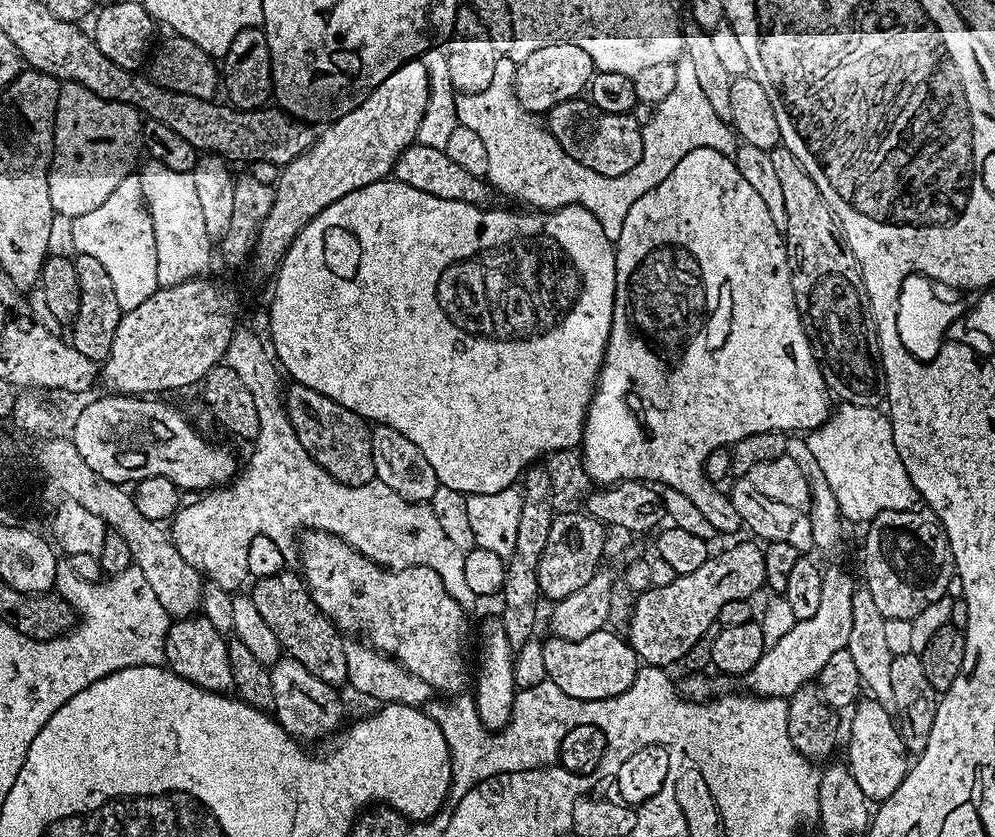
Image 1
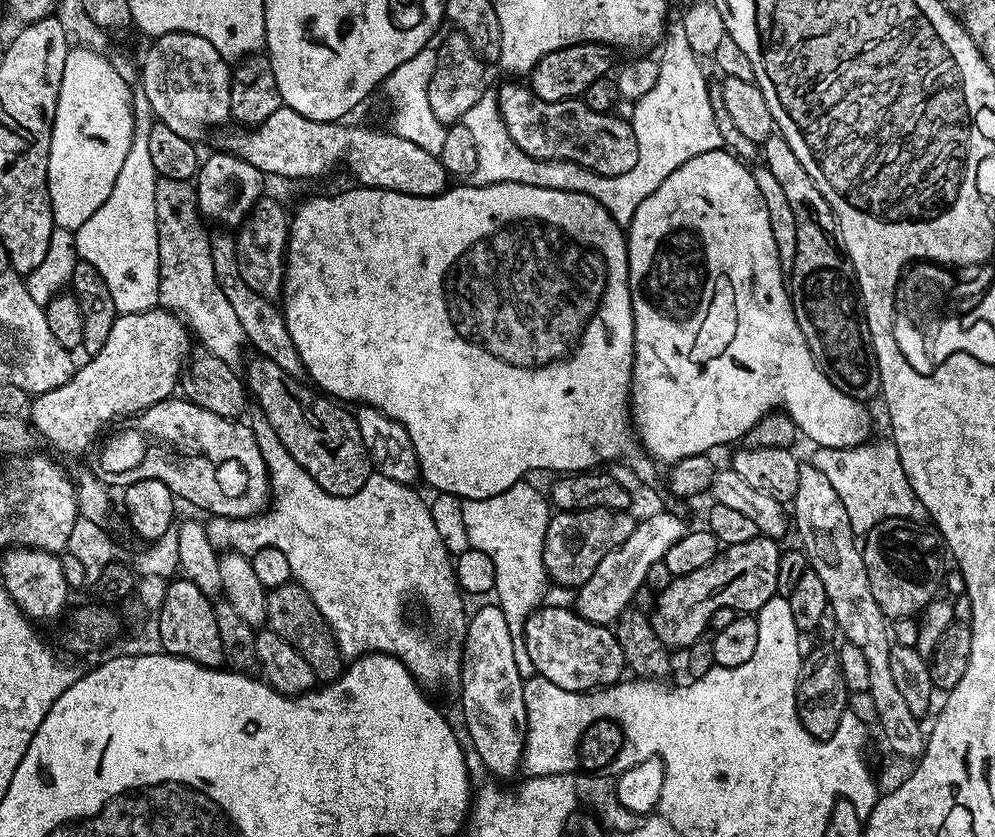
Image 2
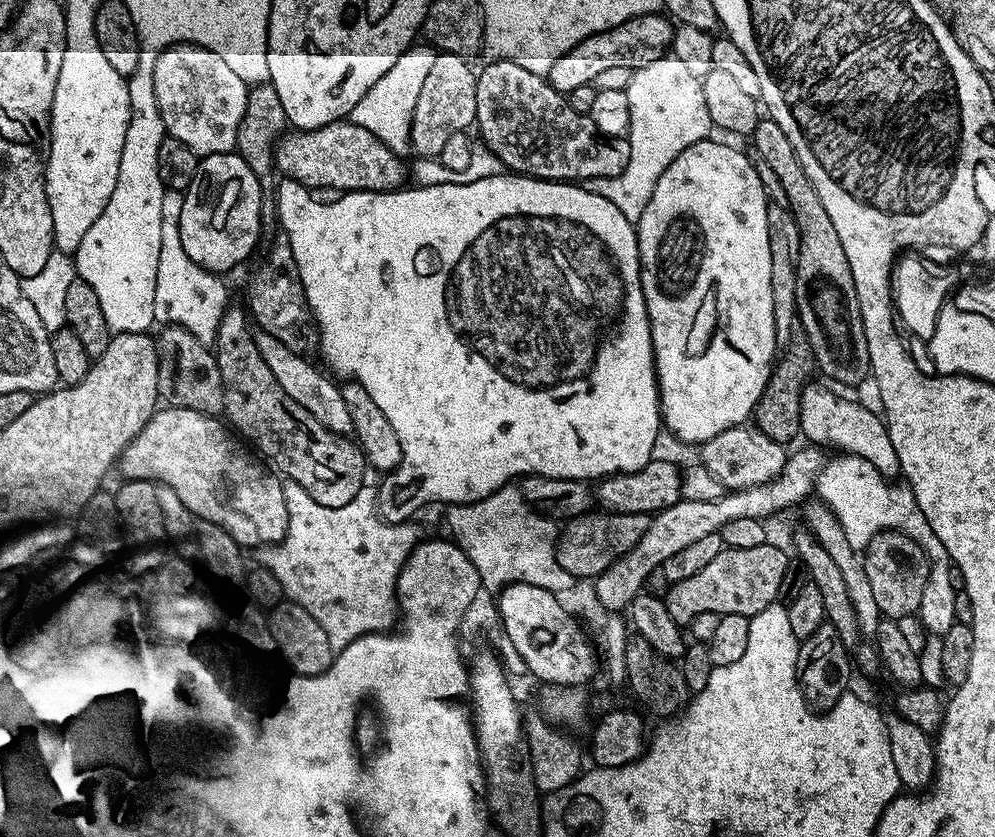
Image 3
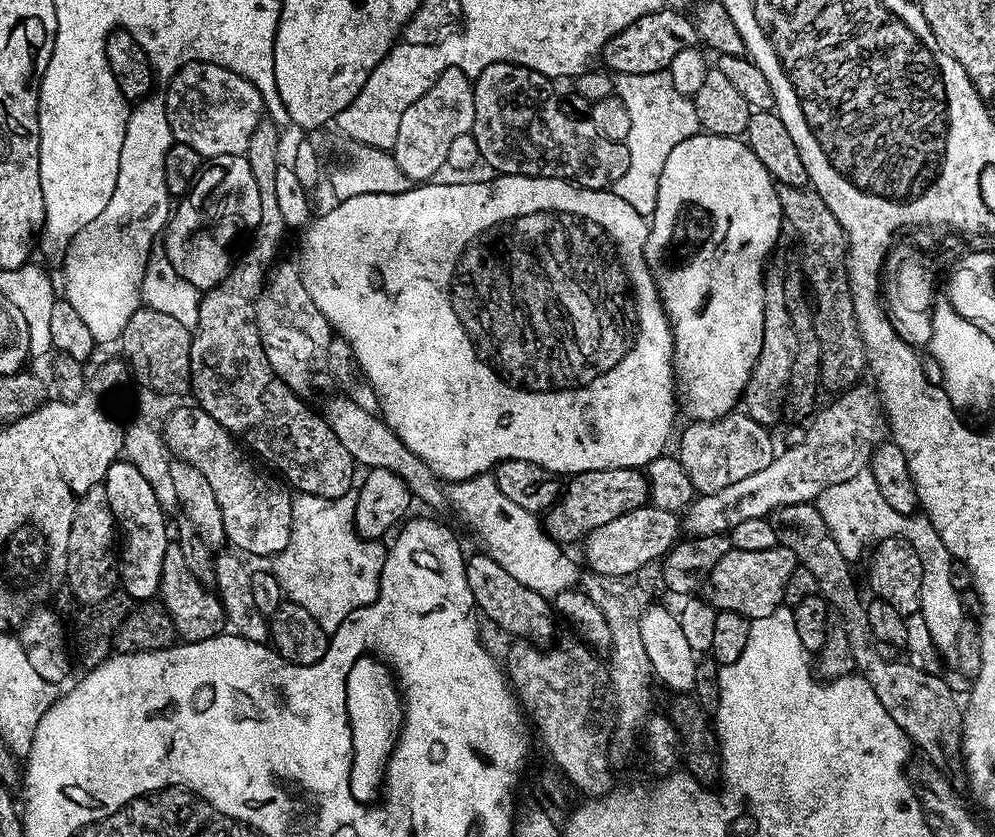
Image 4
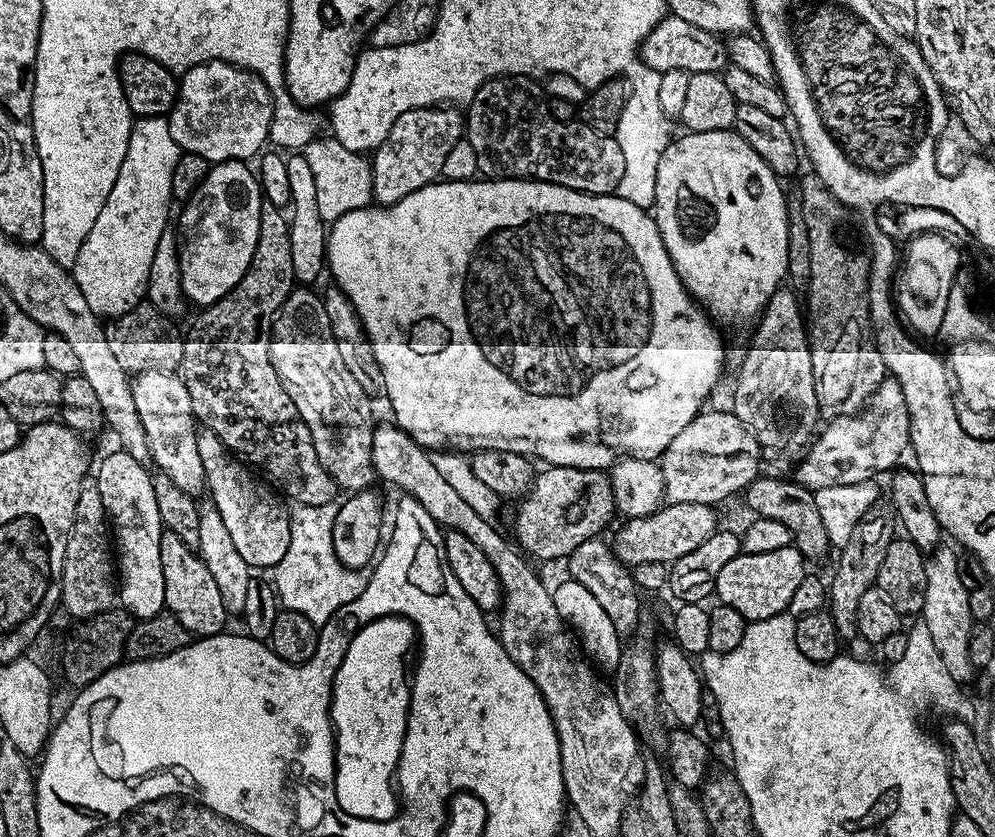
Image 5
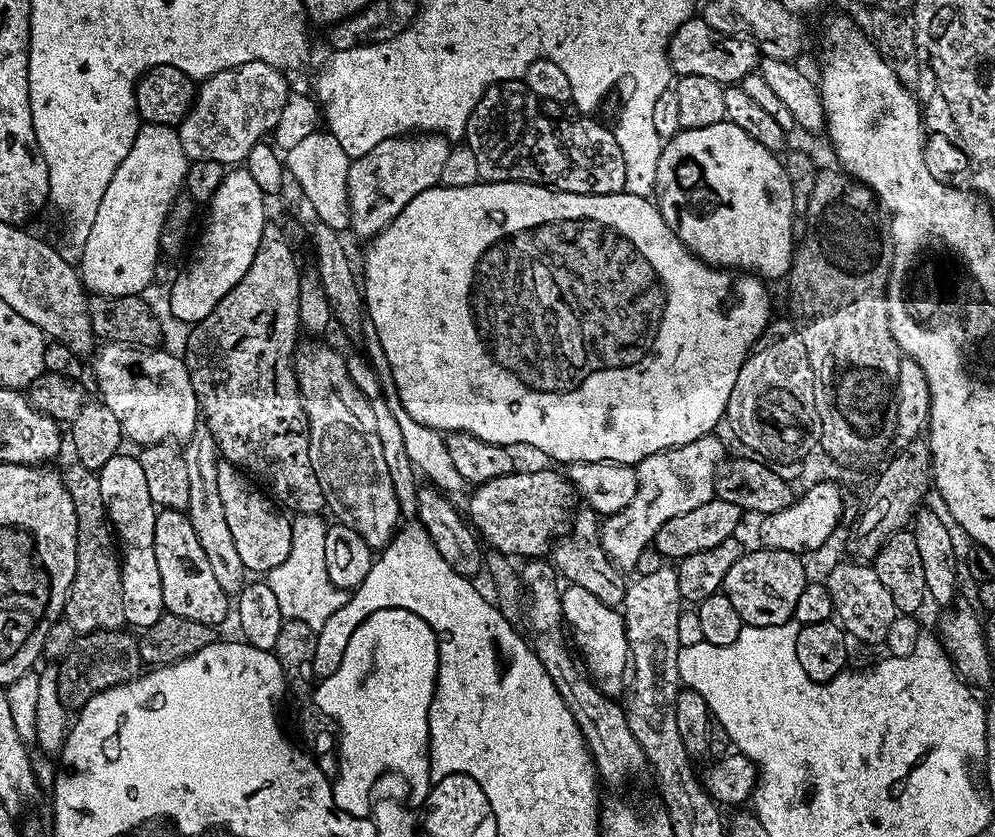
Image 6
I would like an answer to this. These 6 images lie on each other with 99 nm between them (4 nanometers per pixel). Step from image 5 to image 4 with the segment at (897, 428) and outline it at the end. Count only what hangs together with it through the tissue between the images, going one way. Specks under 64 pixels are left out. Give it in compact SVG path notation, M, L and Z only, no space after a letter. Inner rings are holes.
M861 382L847 392L839 393L835 397L836 404L821 407L804 440L785 452L777 451L770 466L758 470L758 474L749 474L742 482L730 482L730 486L722 486L722 490L697 495L683 513L683 531L692 536L731 534L734 526L749 518L771 517L782 506L811 504L822 490L838 486L838 482L846 482L846 478L854 478L854 474L865 471L871 465L876 447L890 436L884 401L879 391L869 384Z

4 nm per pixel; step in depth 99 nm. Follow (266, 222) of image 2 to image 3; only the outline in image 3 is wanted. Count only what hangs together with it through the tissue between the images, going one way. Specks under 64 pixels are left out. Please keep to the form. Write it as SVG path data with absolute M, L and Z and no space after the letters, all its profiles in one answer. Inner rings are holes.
M283 230L277 231L277 236L273 238L264 261L252 272L252 281L248 284L246 306L254 317L255 323L257 325L260 323L259 327L263 331L271 333L272 336L283 341L284 344L289 344L292 348L299 349L300 340L308 336L308 328L310 332L308 299L298 274L298 262L294 262L288 236Z

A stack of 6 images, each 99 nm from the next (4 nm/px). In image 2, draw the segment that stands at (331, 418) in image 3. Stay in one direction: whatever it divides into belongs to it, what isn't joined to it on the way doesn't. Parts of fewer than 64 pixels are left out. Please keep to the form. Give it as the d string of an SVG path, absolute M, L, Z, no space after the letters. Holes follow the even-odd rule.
M218 230L222 232L211 233L210 254L214 262L214 278L218 278L218 286L222 286L222 294L226 294L226 298L230 301L230 306L234 309L234 315L238 318L238 323L244 331L245 341L249 345L256 347L255 351L259 355L264 356L270 362L274 362L278 366L282 366L282 370L290 377L300 378L305 375L302 366L302 358L298 358L298 350L294 350L294 340L290 338L290 330L286 330L286 322L284 321L284 313L273 301L267 300L262 294L250 290L250 286L246 286L246 281L242 278L242 270L238 270L238 254L236 253L236 237L231 231Z

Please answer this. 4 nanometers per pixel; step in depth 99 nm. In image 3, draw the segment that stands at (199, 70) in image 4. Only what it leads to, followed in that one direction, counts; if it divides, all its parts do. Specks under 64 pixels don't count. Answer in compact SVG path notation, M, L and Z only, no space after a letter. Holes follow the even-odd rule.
M174 44L163 52L155 53L152 64L150 83L154 86L156 110L162 114L165 133L178 142L186 142L190 150L194 150L199 157L231 153L238 138L238 122L242 122L242 114L246 112L246 98L249 85L244 83L218 54L208 48L199 48L197 44Z

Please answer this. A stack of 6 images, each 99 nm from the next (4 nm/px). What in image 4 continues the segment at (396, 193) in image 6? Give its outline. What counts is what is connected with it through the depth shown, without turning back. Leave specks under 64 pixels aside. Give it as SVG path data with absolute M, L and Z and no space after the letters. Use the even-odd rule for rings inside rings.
M447 68L438 74L438 78L402 114L396 131L396 141L391 154L397 160L402 172L413 182L428 182L439 168L446 165L446 154L450 150L450 142L461 134L471 132L474 126L474 90L469 73L457 68Z

